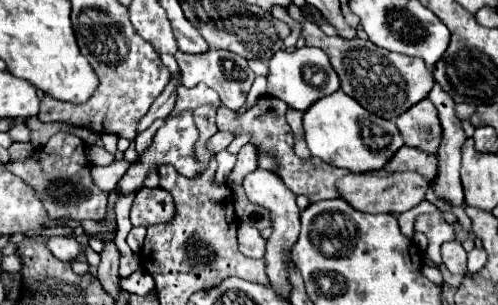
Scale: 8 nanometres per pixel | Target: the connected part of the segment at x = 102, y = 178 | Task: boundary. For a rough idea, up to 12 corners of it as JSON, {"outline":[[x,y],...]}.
{"outline":[[115,160],[105,168],[95,166],[95,184],[111,192],[131,164]]}

